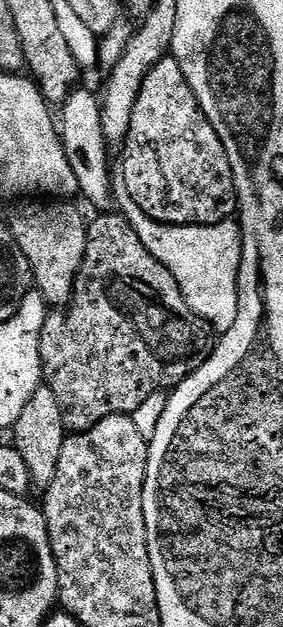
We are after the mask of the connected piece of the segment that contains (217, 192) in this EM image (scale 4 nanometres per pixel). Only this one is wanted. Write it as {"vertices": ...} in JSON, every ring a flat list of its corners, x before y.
{"vertices":[[163,57,149,71,137,103,133,107,133,119,129,119,127,139,121,146,123,173,121,179,133,195,133,203,145,211,145,215,162,225,219,225,236,216,239,196,235,193,235,176,225,151,225,143,213,131,213,123,201,111,193,87,185,79,177,59]]}

